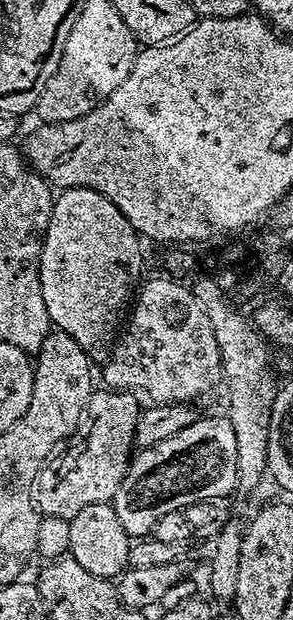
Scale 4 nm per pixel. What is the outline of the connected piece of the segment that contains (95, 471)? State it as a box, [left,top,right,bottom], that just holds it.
[36,388,140,518]

